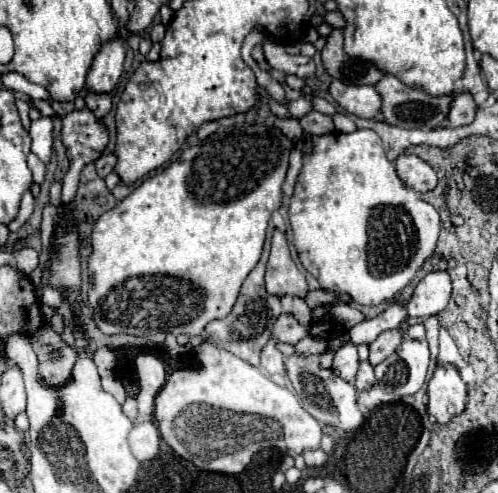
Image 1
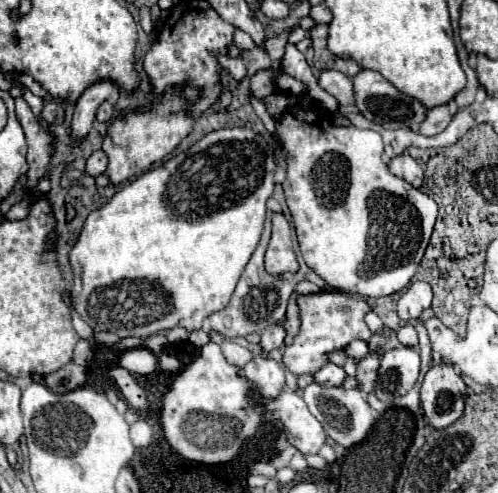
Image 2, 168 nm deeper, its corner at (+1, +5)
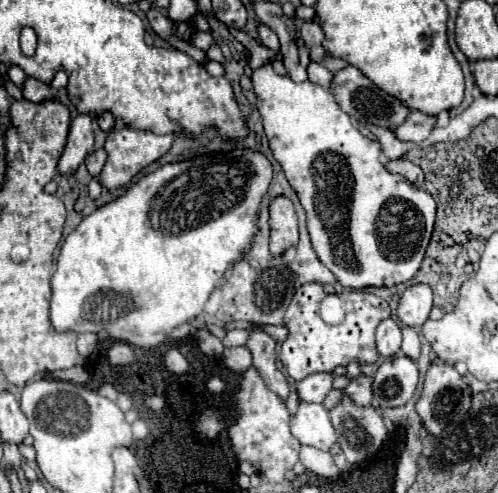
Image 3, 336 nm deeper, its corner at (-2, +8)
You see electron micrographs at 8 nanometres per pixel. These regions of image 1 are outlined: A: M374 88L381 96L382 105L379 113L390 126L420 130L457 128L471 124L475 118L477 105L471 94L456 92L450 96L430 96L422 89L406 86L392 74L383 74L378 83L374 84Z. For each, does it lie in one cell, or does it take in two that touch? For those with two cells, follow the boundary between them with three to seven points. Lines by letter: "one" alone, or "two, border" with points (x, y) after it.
A: two, border (454, 95), (449, 104), (448, 113), (445, 116), (447, 126)

